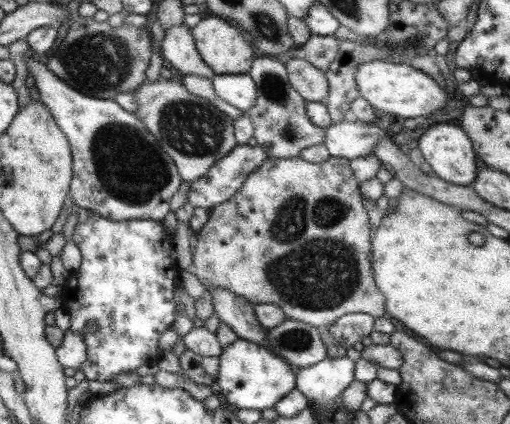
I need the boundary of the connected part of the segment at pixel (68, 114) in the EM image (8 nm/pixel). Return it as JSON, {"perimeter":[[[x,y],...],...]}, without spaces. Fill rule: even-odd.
{"perimeter":[[[31,52],[27,56],[27,76],[34,97],[49,110],[57,128],[67,139],[72,157],[72,178],[68,186],[70,200],[77,209],[85,209],[114,222],[129,219],[162,220],[169,212],[169,200],[181,184],[174,163],[166,156],[155,138],[145,130],[135,114],[125,112],[112,99],[91,98],[66,86]]]}

